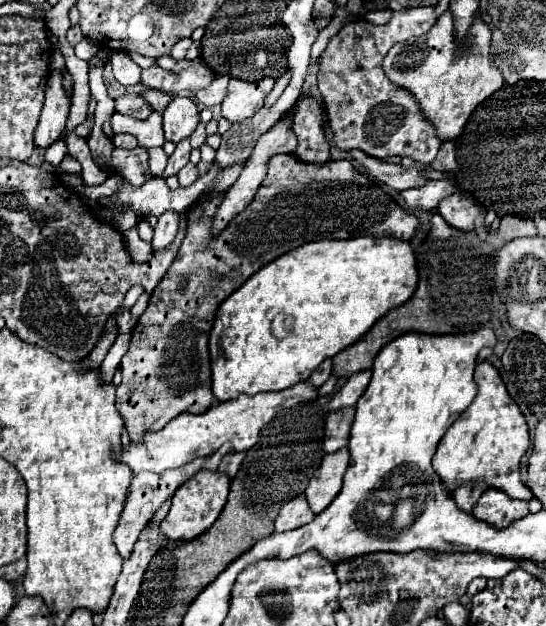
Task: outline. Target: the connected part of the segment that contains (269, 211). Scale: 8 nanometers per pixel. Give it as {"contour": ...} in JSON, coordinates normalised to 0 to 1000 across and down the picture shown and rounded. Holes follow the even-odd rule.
{"contour":[[[502,248],[495,254],[491,280],[480,289],[465,321],[429,347],[421,363],[407,369],[403,379],[385,375],[388,347],[407,321],[407,312],[366,315],[352,334],[344,337],[344,366],[341,379],[326,398],[326,407],[304,442],[282,462],[271,494],[253,510],[242,529],[242,548],[234,564],[223,573],[223,612],[212,621],[212,650],[227,666],[227,679],[238,692],[242,704],[260,704],[264,692],[289,688],[304,676],[311,676],[330,660],[374,660],[392,644],[388,628],[388,596],[385,596],[385,564],[381,564],[381,538],[392,519],[392,506],[399,490],[414,474],[421,474],[432,462],[447,455],[454,442],[462,442],[476,427],[491,423],[505,411],[527,404],[538,395],[549,395],[564,385],[590,382],[641,382],[641,379],[729,379],[755,382],[769,363],[769,353],[758,340],[744,337],[725,324],[725,318],[703,305],[696,292],[667,280],[645,257],[601,257],[597,264],[560,264],[538,248]],[[344,446],[333,458],[330,449]]]}

